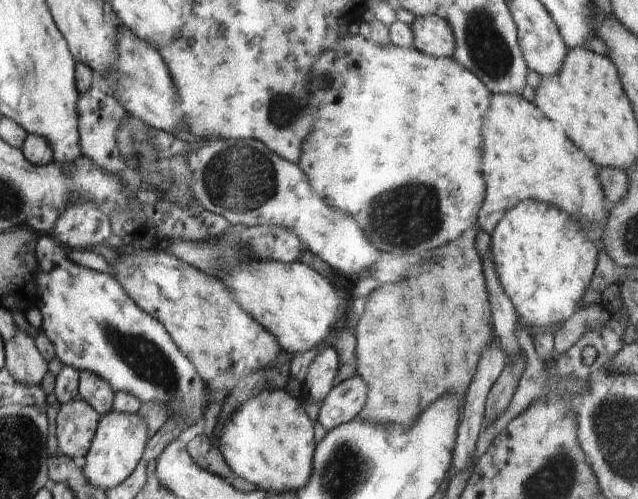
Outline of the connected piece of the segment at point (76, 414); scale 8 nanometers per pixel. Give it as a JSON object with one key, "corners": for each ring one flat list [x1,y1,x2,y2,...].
{"corners":[[71,399,57,413,58,450,74,460,85,458,89,451,100,416,82,399]]}

